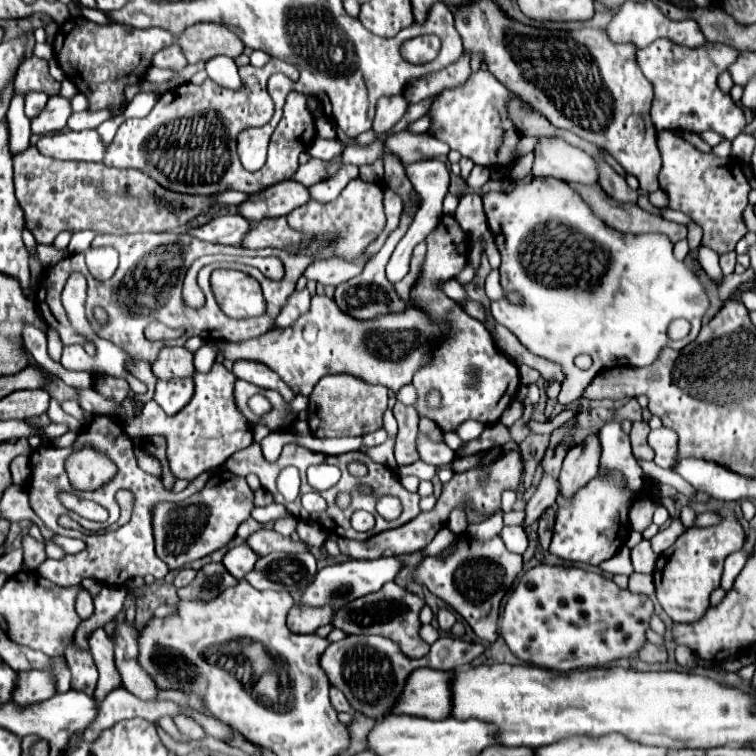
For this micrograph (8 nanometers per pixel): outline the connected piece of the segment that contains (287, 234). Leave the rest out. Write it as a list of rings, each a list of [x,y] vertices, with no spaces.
[[[272,217],[254,223],[252,229],[242,239],[240,247],[244,249],[264,249],[264,247],[278,247],[286,251],[298,249],[298,241],[302,241],[302,233],[290,229],[286,217]]]

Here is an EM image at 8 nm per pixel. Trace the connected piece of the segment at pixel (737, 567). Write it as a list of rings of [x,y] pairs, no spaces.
[[[740,549],[740,551],[732,553],[732,555],[726,559],[724,575],[722,575],[722,583],[720,583],[720,587],[722,587],[724,591],[730,591],[730,589],[732,589],[734,579],[738,577],[738,573],[742,571],[742,567],[744,567],[744,563],[746,563],[746,557],[748,557],[748,553],[744,553],[744,551]]]

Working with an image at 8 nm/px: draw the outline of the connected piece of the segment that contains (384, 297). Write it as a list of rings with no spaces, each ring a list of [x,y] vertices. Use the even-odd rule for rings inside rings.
[[[358,277],[342,283],[340,287],[336,287],[334,301],[340,305],[340,309],[358,319],[374,319],[376,315],[404,311],[408,307],[396,295],[394,287],[386,277],[382,277],[382,285],[372,279],[374,277]]]

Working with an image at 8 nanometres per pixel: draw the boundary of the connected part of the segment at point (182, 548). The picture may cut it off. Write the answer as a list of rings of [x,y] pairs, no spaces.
[[[220,467],[212,471],[204,489],[194,493],[186,501],[180,503],[162,501],[154,505],[150,515],[154,525],[156,553],[170,569],[182,569],[190,561],[196,561],[228,545],[234,539],[238,525],[250,517],[252,509],[254,493],[248,487],[246,479]]]

